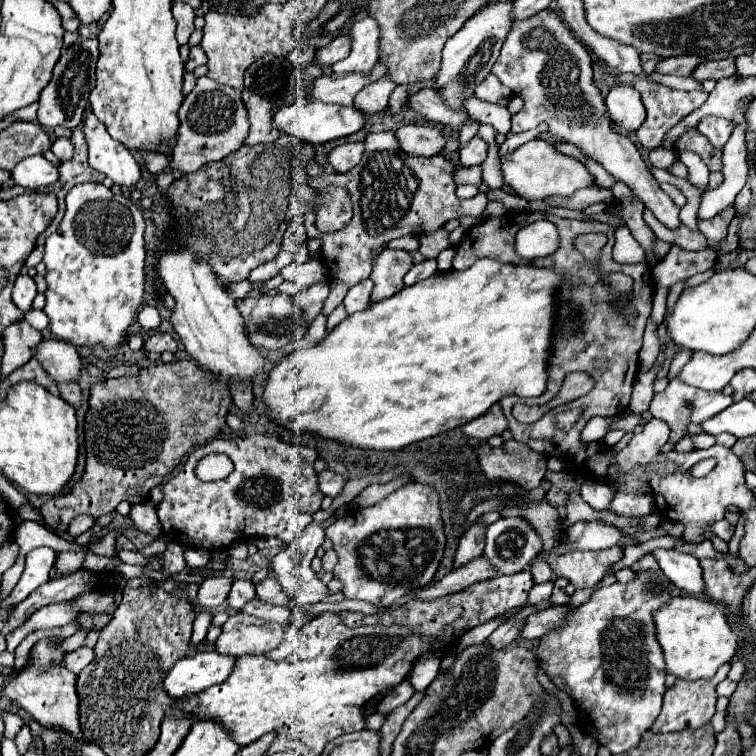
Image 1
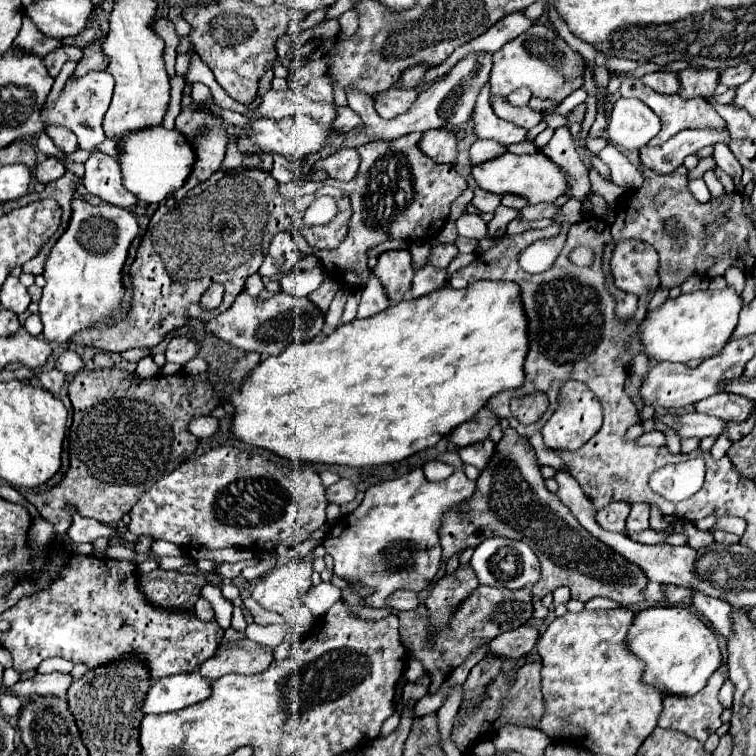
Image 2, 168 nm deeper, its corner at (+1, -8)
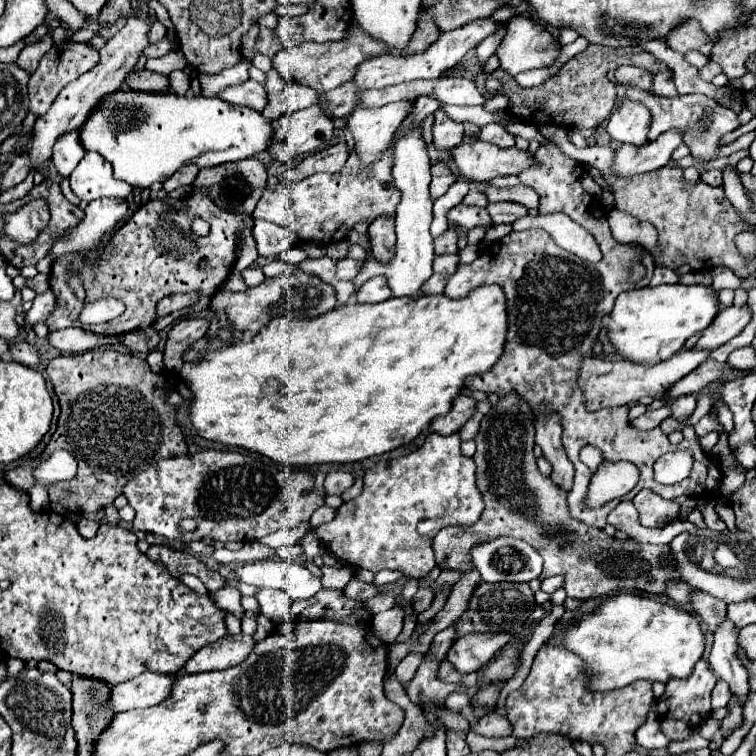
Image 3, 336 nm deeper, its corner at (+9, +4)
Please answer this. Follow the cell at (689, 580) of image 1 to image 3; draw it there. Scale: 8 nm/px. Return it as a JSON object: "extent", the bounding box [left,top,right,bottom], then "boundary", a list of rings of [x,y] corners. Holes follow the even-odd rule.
{"extent":[708,620,750,706],"boundary":[[[724,620],[720,628],[714,632],[714,644],[708,662],[714,674],[730,686],[730,692],[738,700],[738,704],[744,706],[750,688],[748,688],[748,672],[744,670],[740,658],[736,656],[738,650],[736,640],[738,628],[730,620]]]}

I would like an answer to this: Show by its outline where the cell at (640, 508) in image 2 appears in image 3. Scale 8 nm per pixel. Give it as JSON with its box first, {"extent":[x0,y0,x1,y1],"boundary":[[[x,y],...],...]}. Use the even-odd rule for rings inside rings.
{"extent":[632,490,680,528],"boundary":[[[640,490],[632,502],[640,512],[640,522],[646,528],[664,528],[666,524],[678,520],[680,514],[680,504],[674,500],[664,500],[652,490]]]}

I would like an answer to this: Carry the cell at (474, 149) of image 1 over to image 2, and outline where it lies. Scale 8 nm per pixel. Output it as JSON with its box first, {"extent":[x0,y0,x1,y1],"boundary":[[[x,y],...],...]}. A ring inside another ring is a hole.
{"extent":[470,140,506,166],"boundary":[[[476,140],[470,148],[470,160],[472,160],[472,166],[478,166],[478,164],[492,160],[504,152],[506,152],[506,146],[502,146],[496,140]]]}

